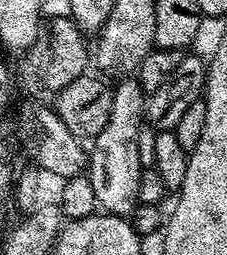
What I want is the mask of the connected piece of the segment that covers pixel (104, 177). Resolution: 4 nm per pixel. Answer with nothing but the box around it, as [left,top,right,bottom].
[90,78,145,217]

